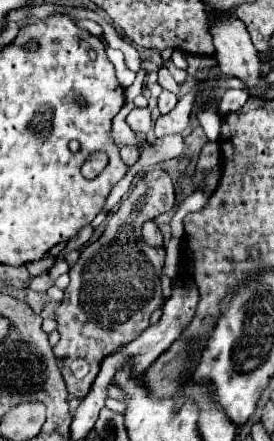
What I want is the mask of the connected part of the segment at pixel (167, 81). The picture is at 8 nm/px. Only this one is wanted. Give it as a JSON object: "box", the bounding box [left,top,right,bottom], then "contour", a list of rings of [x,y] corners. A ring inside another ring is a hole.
{"box":[157,65,179,93],"contour":[[[161,65],[157,73],[159,73],[159,83],[161,83],[163,89],[173,91],[173,93],[179,93],[179,85],[173,81],[173,77],[171,77],[171,73],[169,73],[169,69],[165,65]]]}

